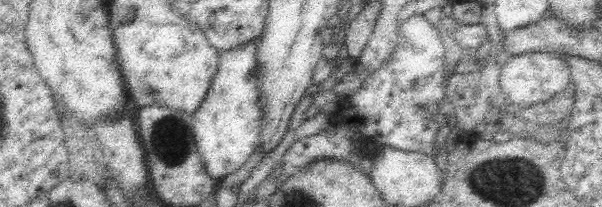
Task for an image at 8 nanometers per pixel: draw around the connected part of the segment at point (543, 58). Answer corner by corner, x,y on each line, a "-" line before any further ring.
528,52
514,55
501,68
500,86
507,100
522,108
549,101
555,94
566,90
570,83
571,69
566,63
566,58
556,53

